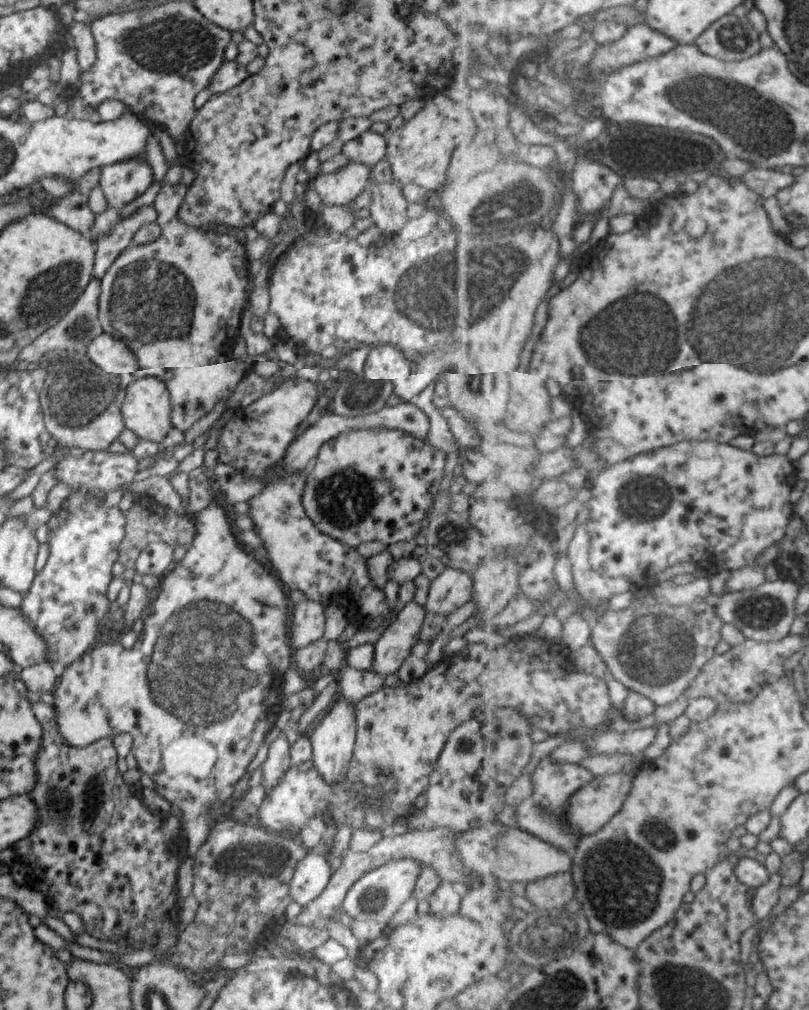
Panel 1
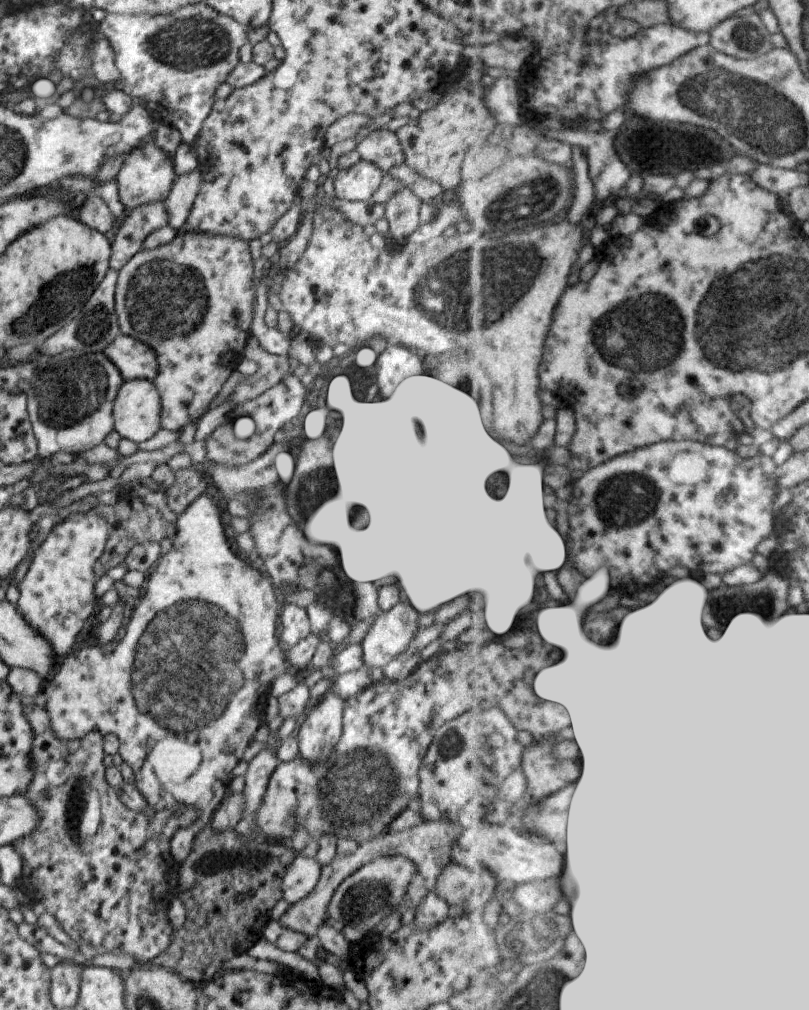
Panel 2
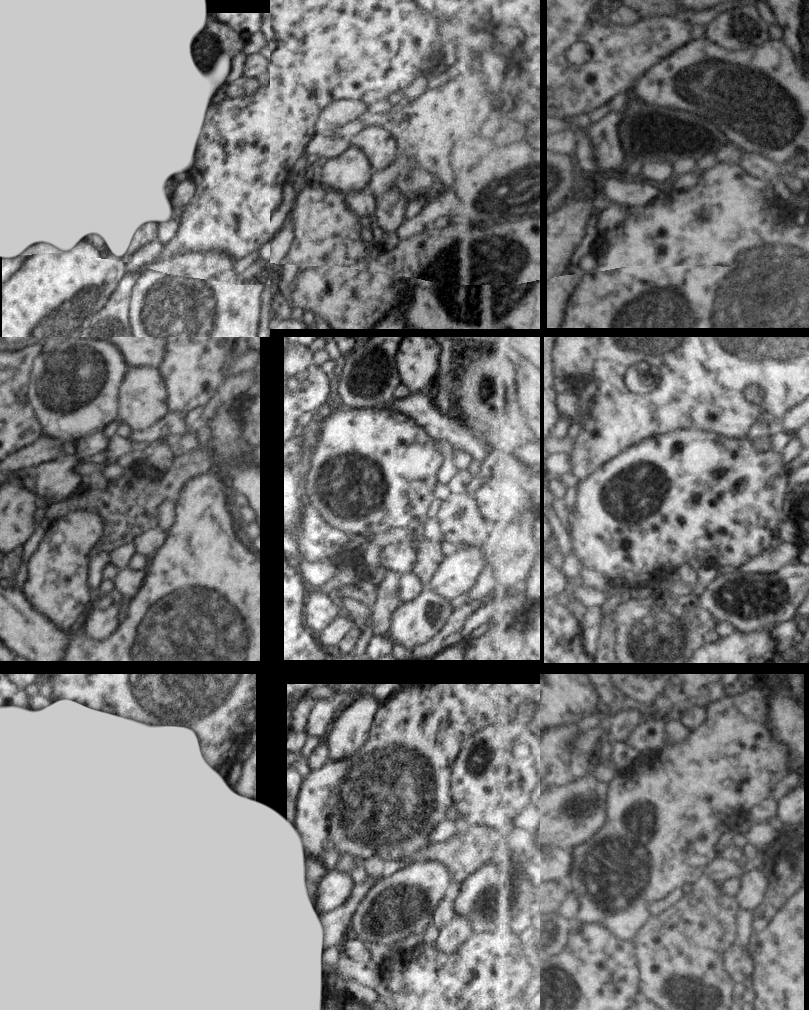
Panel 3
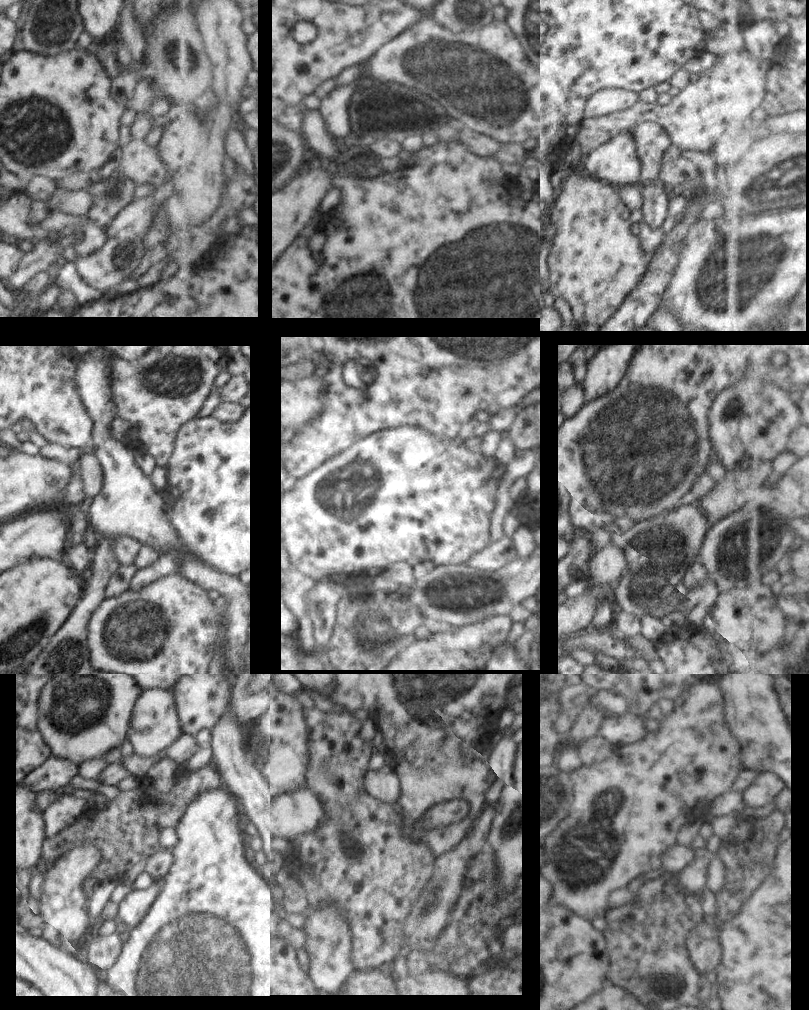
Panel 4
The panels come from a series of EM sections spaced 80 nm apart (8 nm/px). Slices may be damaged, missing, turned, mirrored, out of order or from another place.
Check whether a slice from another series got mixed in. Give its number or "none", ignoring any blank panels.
none

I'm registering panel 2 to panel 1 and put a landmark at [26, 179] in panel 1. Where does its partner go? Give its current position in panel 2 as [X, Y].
[40, 178]

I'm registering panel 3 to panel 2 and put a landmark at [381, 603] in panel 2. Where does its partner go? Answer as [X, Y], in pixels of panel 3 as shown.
[405, 590]

